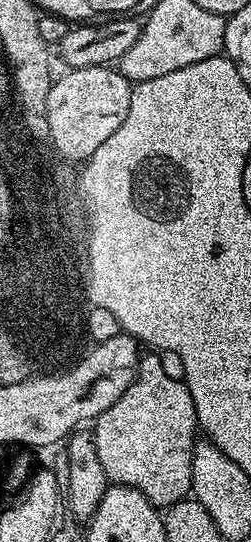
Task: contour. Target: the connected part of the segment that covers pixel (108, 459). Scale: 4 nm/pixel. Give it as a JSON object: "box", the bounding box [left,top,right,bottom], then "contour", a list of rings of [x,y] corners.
{"box":[93,354,200,509],"contour":[[[147,354],[140,358],[139,370],[129,389],[125,389],[118,401],[94,420],[93,434],[97,458],[105,469],[108,484],[137,489],[154,507],[166,509],[191,495],[193,449],[197,442],[195,431],[200,430],[200,425],[186,383],[173,381],[173,377],[165,374],[158,354]]]}

